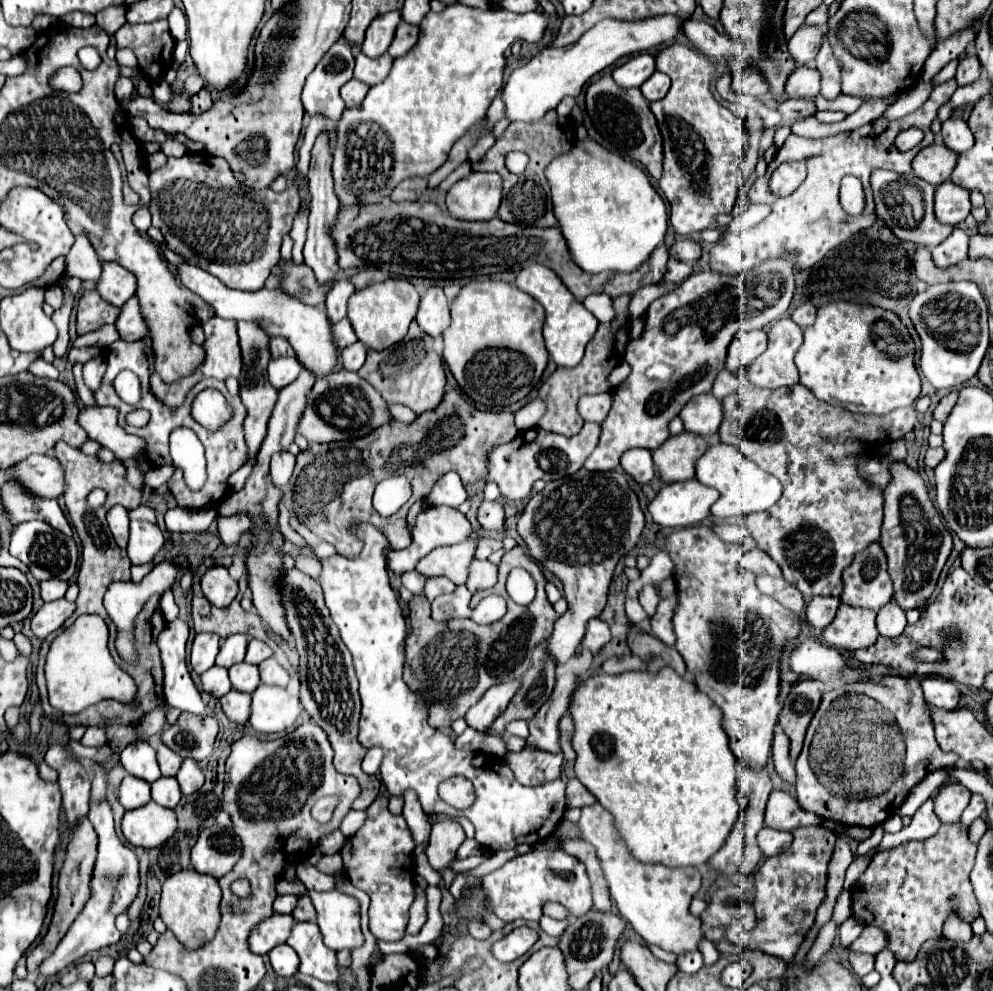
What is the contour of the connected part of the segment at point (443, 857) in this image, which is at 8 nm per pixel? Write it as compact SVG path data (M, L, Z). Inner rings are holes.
M453 821L435 823L431 831L429 847L427 847L429 863L437 871L447 869L447 865L456 858L457 849L463 841L465 841L465 833L459 823L453 823Z

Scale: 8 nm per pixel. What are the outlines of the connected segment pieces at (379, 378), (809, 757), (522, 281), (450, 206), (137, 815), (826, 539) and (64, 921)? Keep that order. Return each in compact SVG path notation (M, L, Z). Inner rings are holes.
M421 335L405 343L397 343L383 351L367 351L367 361L359 375L369 381L387 403L401 403L411 407L417 415L435 409L445 393L445 369L441 355L433 349L433 337Z
M883 677L881 683L853 683L839 693L829 691L823 695L795 765L795 791L799 805L823 819L875 827L895 815L909 791L931 771L943 769L941 765L953 765L953 757L941 753L935 741L919 679ZM837 717L845 723L835 725ZM889 775L893 775L893 781L887 781ZM871 793L881 795L871 797Z
M531 263L529 267L521 269L515 285L529 293L531 297L535 297L543 307L545 307L545 327L543 327L543 337L545 337L545 345L547 351L551 355L551 359L561 365L561 367L575 367L579 365L579 361L585 355L585 345L593 339L595 331L597 331L597 319L593 313L589 313L583 303L579 303L571 291L565 289L563 281L545 265L539 263Z
M473 171L469 177L457 181L447 193L447 211L455 219L463 221L489 221L497 215L501 203L501 177L497 173Z
M155 801L145 807L125 811L121 821L121 831L133 847L157 847L173 837L177 829L177 817L173 809L165 809Z
M801 383L797 385L791 385L791 387L783 387L783 389L777 389L777 391L771 391L771 401L775 407L739 407L739 401L741 401L741 395L739 393L733 393L729 397L725 397L721 401L723 405L723 421L721 421L721 427L719 427L719 437L723 443L729 443L729 445L735 445L749 461L757 463L761 469L765 469L767 473L771 475L777 475L777 479L781 481L783 485L783 495L781 499L767 511L763 513L751 513L751 517L743 517L743 525L747 527L749 535L757 541L757 547L763 549L769 557L773 557L773 561L783 569L783 577L793 583L805 599L811 599L811 597L817 597L817 595L831 595L831 597L841 597L843 593L843 569L847 565L851 565L853 557L861 551L865 551L873 541L879 539L879 529L881 529L881 523L883 523L883 495L879 489L871 489L857 473L857 453L861 451L875 451L881 443L887 443L887 441L897 441L897 439L903 439L905 433L913 431L915 423L917 423L917 411L913 407L903 407L903 409L895 409L893 413L889 415L883 415L883 417L877 417L877 415L855 415L843 407L835 407L835 405L829 405L825 401L819 401L807 387L803 387Z
M83 819L83 821L79 821L79 825L73 831L73 837L67 845L65 863L59 871L59 881L57 881L59 891L57 891L57 901L55 901L55 907L53 907L53 919L51 919L49 931L43 937L43 941L27 953L27 971L29 973L35 973L39 963L55 951L55 947L59 945L59 941L63 939L63 935L67 933L67 929L75 921L77 913L87 903L87 897L91 897L91 873L93 873L93 867L95 867L95 857L97 857L97 833L95 833L93 825L89 823L89 819Z

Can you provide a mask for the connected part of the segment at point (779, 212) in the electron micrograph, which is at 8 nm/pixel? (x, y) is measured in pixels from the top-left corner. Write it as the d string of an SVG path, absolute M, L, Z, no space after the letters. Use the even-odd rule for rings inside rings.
M949 79L941 85L937 85L933 89L931 97L927 99L927 103L921 109L917 109L915 113L911 113L903 119L895 119L895 121L877 119L877 121L871 121L871 123L867 123L867 125L863 125L855 131L845 131L845 133L837 133L837 135L831 135L831 137L823 137L823 139L803 139L803 137L791 133L785 141L785 147L777 149L773 161L767 165L767 173L763 177L757 177L755 183L751 185L749 193L747 193L749 203L765 203L765 205L771 207L771 213L759 225L755 225L751 231L747 231L743 235L725 235L725 237L721 237L709 253L711 271L723 273L723 275L739 275L739 273L751 271L753 267L761 265L767 259L781 257L783 253L793 251L795 253L793 265L795 265L795 271L799 273L799 271L805 271L805 269L813 267L831 249L845 243L851 235L871 227L877 219L875 217L875 203L873 203L873 195L871 195L871 185L869 185L871 169L883 167L883 169L893 169L893 171L899 171L899 173L909 173L913 157L923 147L927 147L935 141L935 133L931 131L931 123L937 117L939 107L945 105L951 99L955 89L957 89L955 79ZM907 127L923 129L925 139L917 147L913 147L911 151L901 153L901 151L895 149L893 141L895 141L897 133L907 129ZM783 161L805 161L807 163L807 179L793 195L775 197L775 195L771 195L767 183L769 183L771 173ZM845 175L855 175L863 183L865 209L857 217L845 213L841 203L839 203L839 185L841 185L841 179Z

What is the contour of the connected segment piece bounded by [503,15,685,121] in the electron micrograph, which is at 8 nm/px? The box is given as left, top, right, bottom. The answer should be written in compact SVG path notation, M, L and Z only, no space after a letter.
M659 15L651 19L639 19L639 21L621 21L621 19L603 19L593 29L583 33L583 37L567 47L555 49L547 47L541 53L537 53L527 65L515 69L503 87L503 99L507 105L507 119L509 121L537 121L541 119L549 109L555 109L559 101L565 95L577 97L583 89L583 85L603 71L605 67L613 65L617 59L647 51L657 45L671 43L677 33L683 27L683 21L679 15Z

